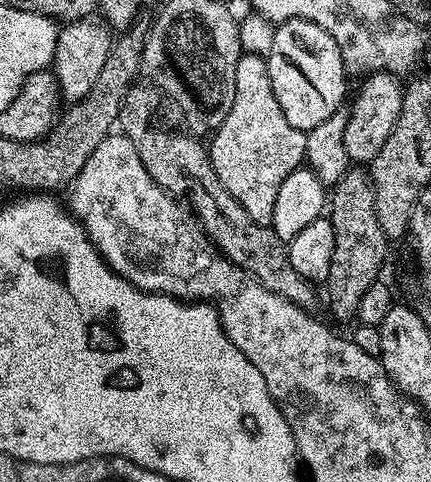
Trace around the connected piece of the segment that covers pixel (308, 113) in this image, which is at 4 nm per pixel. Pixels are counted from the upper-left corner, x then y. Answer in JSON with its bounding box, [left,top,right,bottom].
[265,18,349,132]

